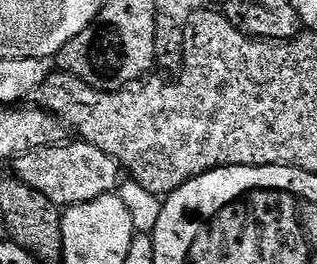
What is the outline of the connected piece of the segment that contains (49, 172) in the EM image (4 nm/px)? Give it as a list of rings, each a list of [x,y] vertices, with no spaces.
[[[63,141],[52,147],[32,149],[19,155],[16,160],[16,177],[26,185],[32,185],[48,201],[60,208],[75,207],[88,201],[96,201],[96,197],[115,194],[119,190],[118,182],[124,179],[124,168],[118,160],[104,149],[85,141],[69,143]]]

